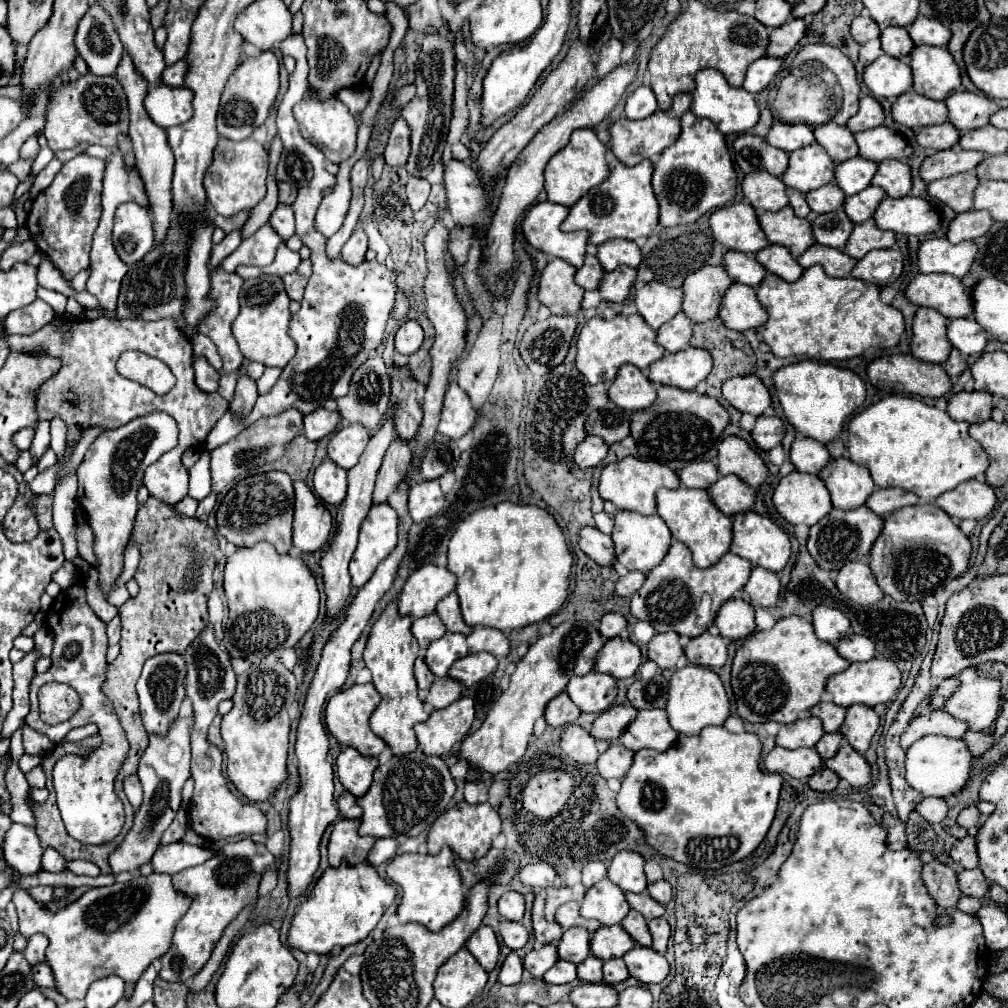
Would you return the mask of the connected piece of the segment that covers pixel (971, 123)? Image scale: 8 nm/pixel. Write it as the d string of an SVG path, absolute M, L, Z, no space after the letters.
M954 92L946 98L948 122L960 132L982 128L988 124L988 116L998 110L996 102L984 94L974 92Z

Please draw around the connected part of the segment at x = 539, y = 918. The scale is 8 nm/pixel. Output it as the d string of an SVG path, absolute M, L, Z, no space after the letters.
M544 890L536 892L532 906L532 926L538 944L556 944L562 936L562 928L556 922L546 922L544 918Z

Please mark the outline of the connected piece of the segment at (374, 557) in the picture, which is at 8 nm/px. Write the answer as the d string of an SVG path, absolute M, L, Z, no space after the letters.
M376 504L368 512L362 528L360 542L350 562L352 586L364 586L376 566L396 548L398 544L398 514L390 504Z

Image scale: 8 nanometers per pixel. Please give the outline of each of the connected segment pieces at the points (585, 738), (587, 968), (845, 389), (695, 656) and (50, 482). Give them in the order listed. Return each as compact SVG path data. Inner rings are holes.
M576 724L566 726L560 738L560 748L564 750L564 754L578 764L594 764L608 746L608 742L592 738L588 730Z
M590 954L578 964L578 978L582 982L602 982L602 962Z
M802 360L782 366L772 374L772 382L786 420L804 436L828 444L838 438L844 424L862 406L866 398L866 384L852 370L838 368L834 364Z
M704 632L688 640L688 644L684 646L684 654L690 660L690 664L698 664L706 668L720 668L724 666L728 658L726 640L722 636L712 636L710 632Z
M56 462L56 466L52 466L52 470L36 476L30 482L32 494L52 494L52 490L54 490L54 472L58 472L58 462Z

